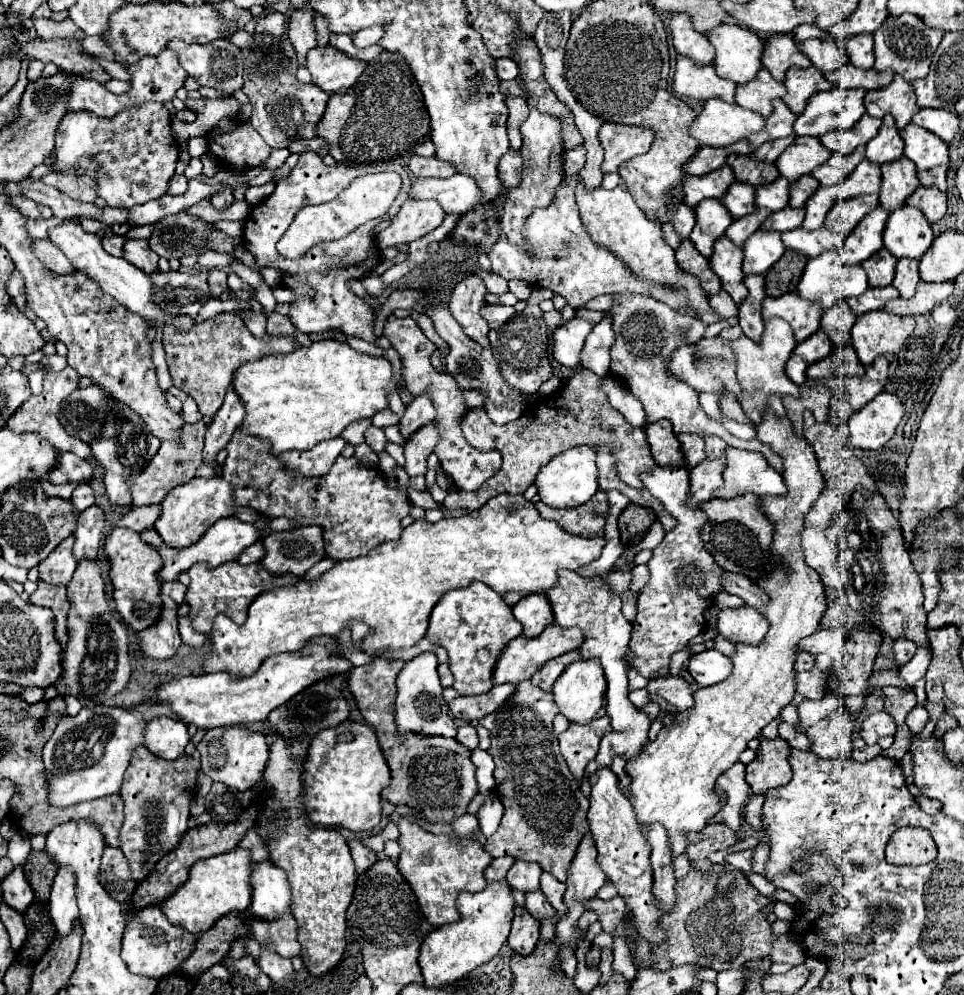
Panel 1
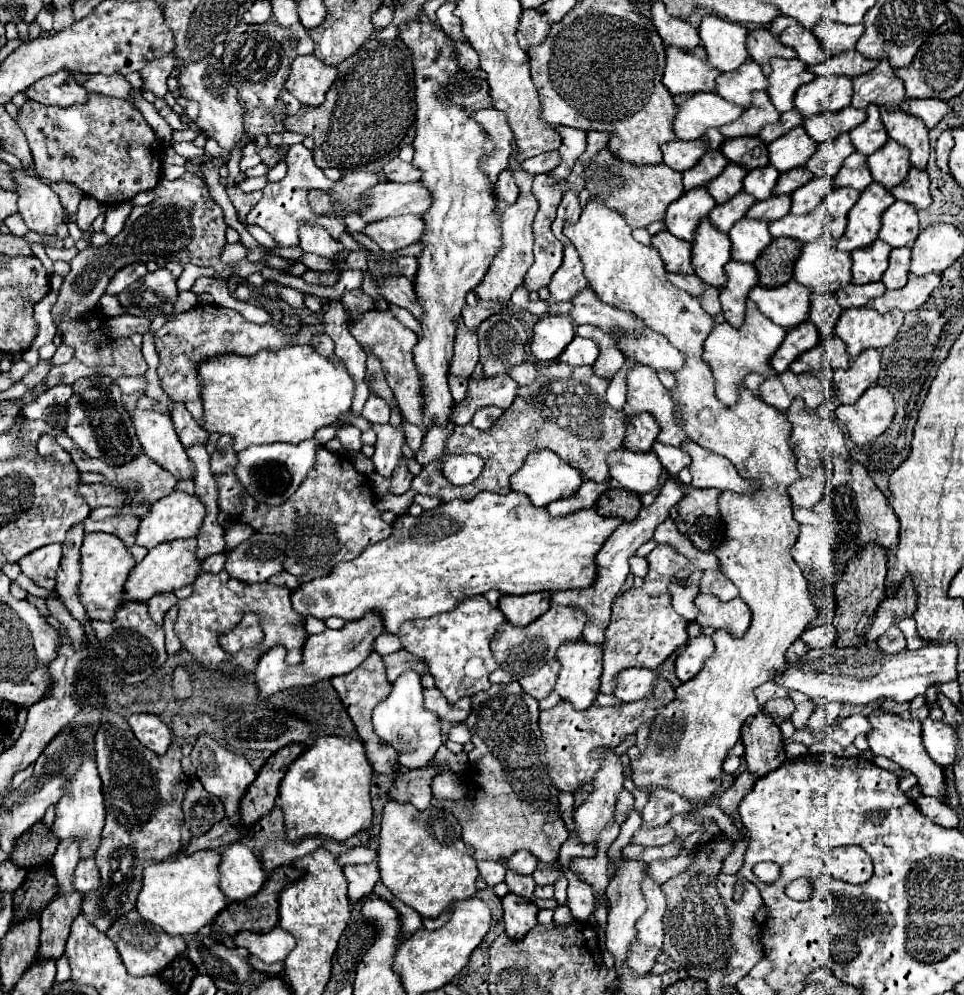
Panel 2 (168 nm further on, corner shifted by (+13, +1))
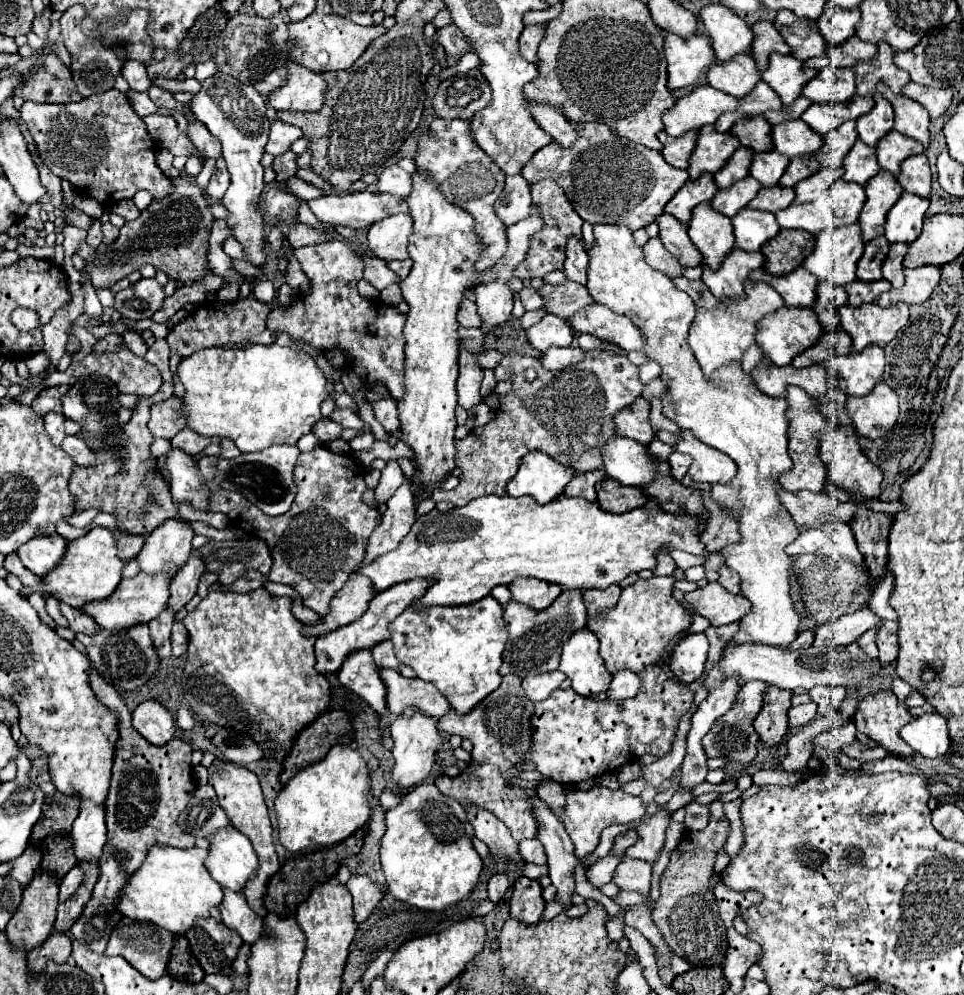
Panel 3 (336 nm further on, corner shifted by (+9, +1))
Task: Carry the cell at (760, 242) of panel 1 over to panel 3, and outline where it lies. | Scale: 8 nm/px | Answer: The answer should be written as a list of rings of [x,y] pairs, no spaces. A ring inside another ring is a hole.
[[[745,209],[733,217],[735,245],[743,251],[759,251],[769,239],[779,233],[773,213]]]

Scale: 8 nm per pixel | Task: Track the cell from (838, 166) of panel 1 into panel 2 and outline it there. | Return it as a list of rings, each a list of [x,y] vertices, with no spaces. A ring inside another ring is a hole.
[[[843,133],[843,135],[837,135],[835,139],[827,141],[827,143],[821,143],[817,147],[817,151],[811,155],[811,159],[807,161],[807,169],[815,175],[815,177],[821,177],[821,175],[831,175],[835,177],[843,165],[843,161],[855,151],[853,143],[849,141],[849,135]]]

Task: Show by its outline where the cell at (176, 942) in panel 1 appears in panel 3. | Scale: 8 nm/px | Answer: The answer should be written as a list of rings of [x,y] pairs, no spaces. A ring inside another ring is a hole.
[[[123,917],[109,939],[105,955],[121,955],[141,975],[145,975],[147,979],[157,979],[161,975],[165,975],[165,971],[167,971],[171,949],[173,949],[173,933],[169,933],[153,923],[147,923],[147,921],[135,921],[135,919]]]

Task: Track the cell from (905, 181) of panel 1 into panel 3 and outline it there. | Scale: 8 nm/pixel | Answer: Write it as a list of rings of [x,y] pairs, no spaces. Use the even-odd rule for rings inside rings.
[[[893,129],[893,131],[889,131],[889,135],[885,135],[885,139],[881,139],[877,143],[877,161],[879,161],[881,169],[885,169],[897,177],[901,171],[901,163],[907,157],[913,157],[923,151],[925,149],[921,147],[921,143],[917,143],[915,139],[909,139]]]

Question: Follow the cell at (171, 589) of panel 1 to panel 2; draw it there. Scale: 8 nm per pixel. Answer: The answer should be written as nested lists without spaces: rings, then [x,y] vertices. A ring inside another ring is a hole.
[[[165,593],[165,595],[155,595],[155,599],[149,599],[149,617],[161,627],[163,625],[163,617],[167,613],[169,607],[173,607],[177,603],[177,597],[173,593]]]

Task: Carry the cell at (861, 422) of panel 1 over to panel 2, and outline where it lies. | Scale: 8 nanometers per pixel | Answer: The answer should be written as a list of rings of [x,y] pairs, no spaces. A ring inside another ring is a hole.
[[[873,385],[853,405],[839,405],[837,419],[847,427],[853,443],[869,443],[891,425],[895,403],[885,387]]]

